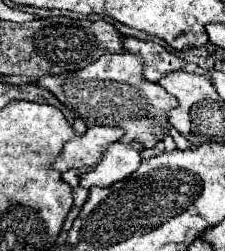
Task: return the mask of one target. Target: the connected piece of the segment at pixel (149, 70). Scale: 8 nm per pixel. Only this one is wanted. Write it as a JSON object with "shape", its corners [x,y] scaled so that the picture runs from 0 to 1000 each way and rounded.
{"shape":[[[547,151],[547,199],[573,215],[600,215],[600,223],[627,223],[636,311],[653,311],[662,327],[689,327],[698,311],[716,311],[716,295],[804,279],[822,263],[822,247],[804,231],[742,207],[716,175],[689,175],[689,167]]]}

